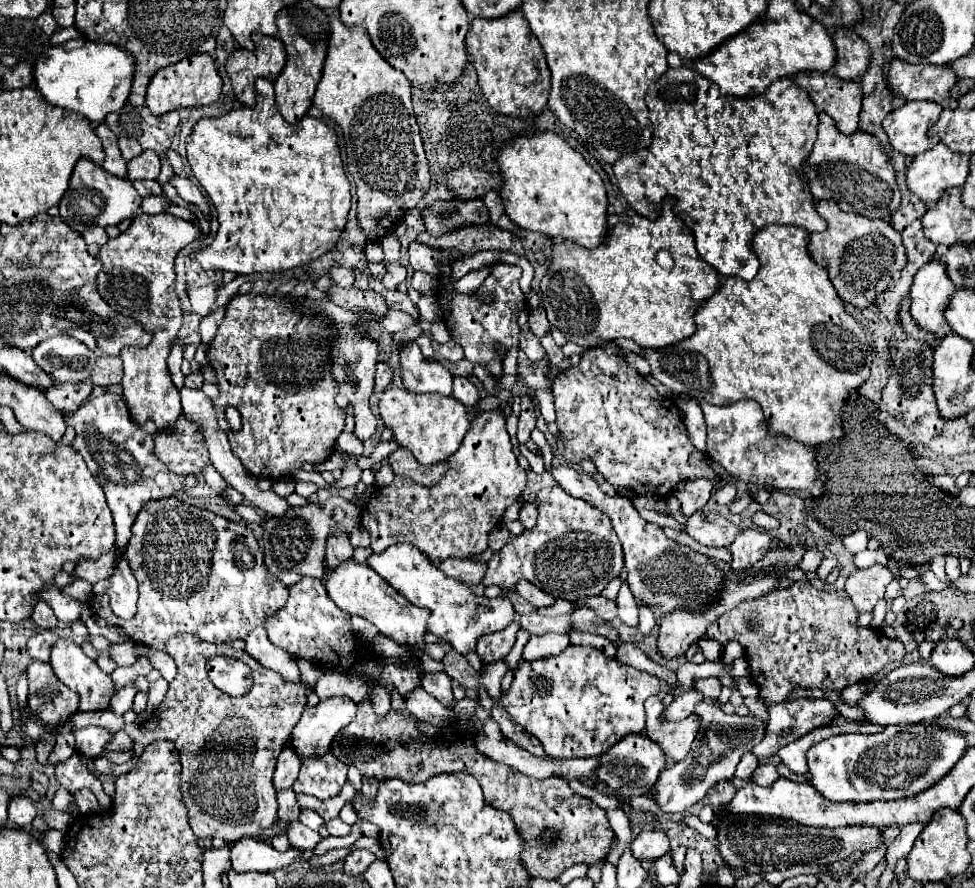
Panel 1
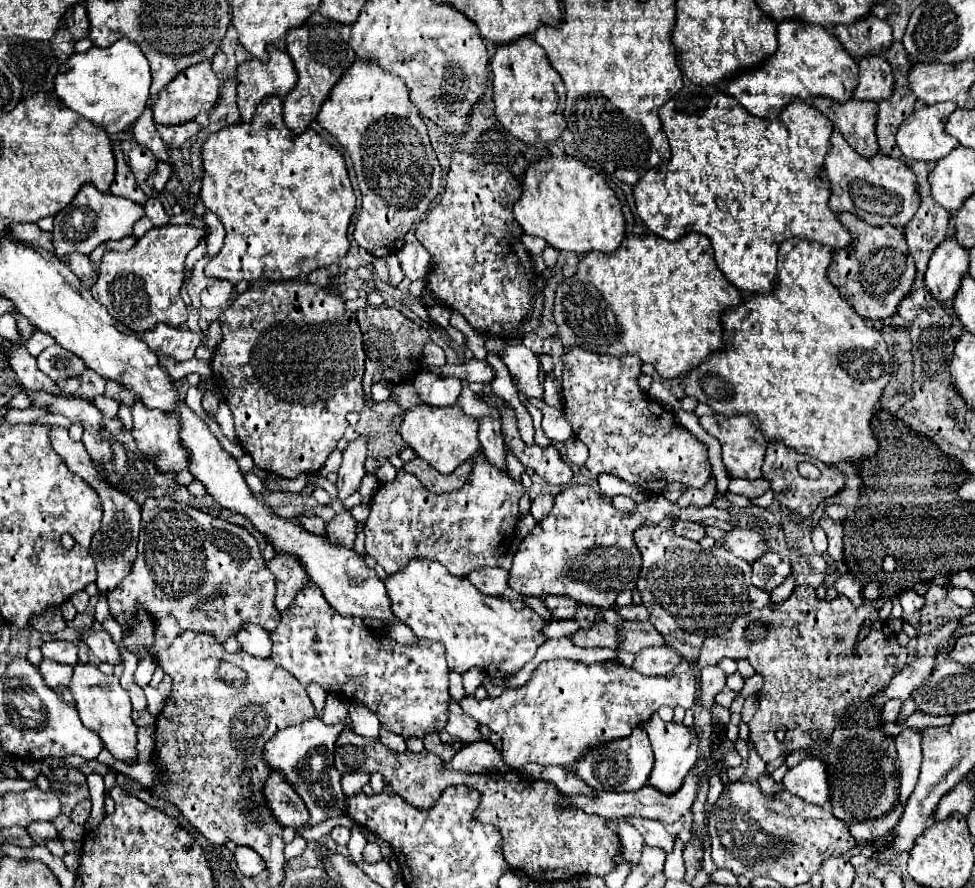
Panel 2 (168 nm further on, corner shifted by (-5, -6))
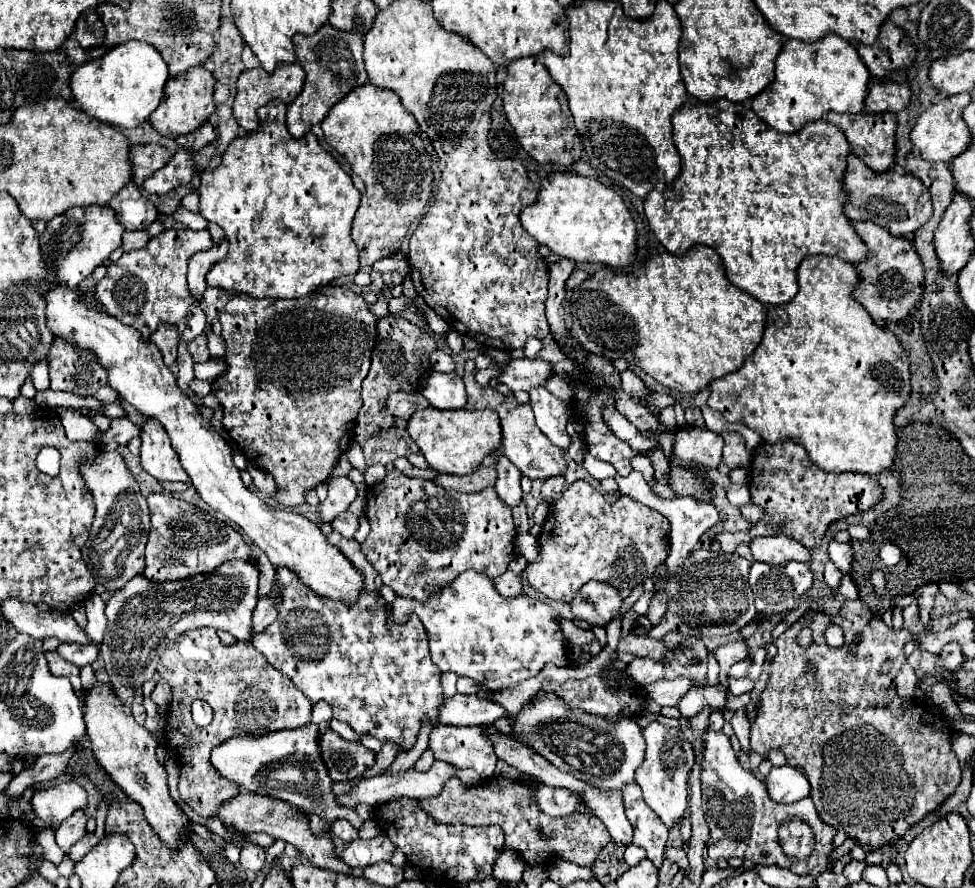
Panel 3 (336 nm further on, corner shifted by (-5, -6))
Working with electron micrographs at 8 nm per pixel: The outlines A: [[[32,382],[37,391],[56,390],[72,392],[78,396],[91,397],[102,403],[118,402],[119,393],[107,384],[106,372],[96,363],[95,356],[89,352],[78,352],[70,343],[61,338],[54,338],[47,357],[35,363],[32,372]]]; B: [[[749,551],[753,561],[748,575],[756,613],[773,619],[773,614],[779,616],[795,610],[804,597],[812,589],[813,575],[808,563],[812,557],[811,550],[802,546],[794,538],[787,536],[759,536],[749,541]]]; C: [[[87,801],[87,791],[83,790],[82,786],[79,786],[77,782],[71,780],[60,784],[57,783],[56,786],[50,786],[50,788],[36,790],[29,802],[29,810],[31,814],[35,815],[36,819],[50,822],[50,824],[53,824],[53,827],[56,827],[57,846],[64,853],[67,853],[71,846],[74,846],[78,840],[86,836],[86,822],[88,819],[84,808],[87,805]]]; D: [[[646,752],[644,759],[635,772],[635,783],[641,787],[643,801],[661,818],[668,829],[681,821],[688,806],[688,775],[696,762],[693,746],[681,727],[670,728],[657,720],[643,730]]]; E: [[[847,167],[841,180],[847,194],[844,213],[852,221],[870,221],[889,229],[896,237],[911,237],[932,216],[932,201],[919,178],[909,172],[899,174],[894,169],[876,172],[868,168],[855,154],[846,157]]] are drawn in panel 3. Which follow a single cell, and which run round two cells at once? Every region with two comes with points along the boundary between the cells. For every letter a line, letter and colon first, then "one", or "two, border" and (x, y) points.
A: two, border (47, 357), (49, 373), (49, 388)
B: two, border (753, 561), (778, 565), (788, 560), (795, 560), (807, 564)
C: two, border (83, 809), (78, 808), (56, 827)
D: one
E: one

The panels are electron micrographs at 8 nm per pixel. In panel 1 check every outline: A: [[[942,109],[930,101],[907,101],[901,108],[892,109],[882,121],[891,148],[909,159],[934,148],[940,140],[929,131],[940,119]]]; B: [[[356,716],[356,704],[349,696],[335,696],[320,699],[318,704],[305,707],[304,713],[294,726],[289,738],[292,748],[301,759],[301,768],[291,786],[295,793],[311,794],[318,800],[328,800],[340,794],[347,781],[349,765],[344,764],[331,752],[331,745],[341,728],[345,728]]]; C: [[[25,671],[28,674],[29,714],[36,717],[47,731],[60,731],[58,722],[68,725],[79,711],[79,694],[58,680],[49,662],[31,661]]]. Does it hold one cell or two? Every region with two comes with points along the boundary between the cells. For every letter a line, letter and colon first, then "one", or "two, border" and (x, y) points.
A: one
B: two, border (330, 751), (313, 754), (301, 759)
C: one

